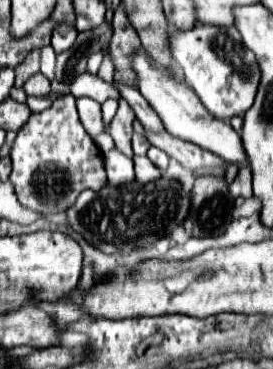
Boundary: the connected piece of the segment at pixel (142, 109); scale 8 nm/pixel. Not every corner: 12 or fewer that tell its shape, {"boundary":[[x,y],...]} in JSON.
{"boundary":[[117,84],[147,130],[165,130],[157,112],[131,86]]}

